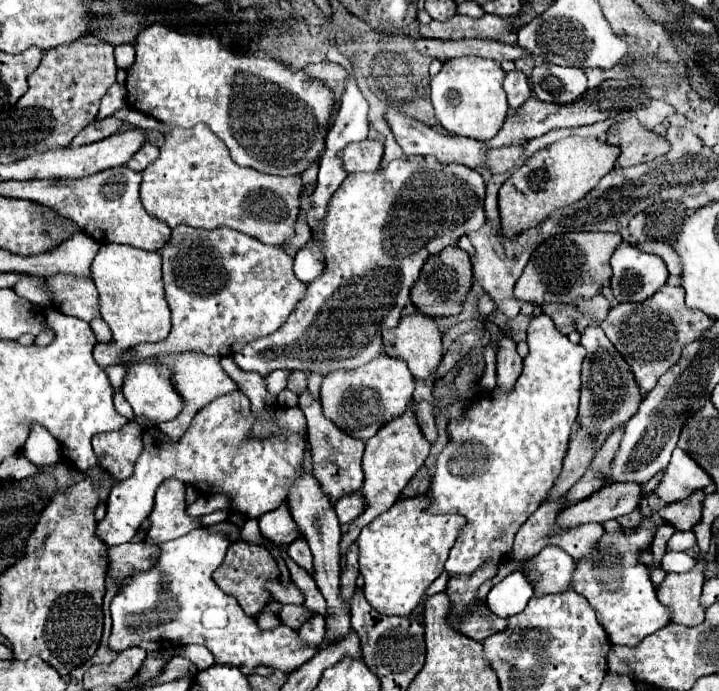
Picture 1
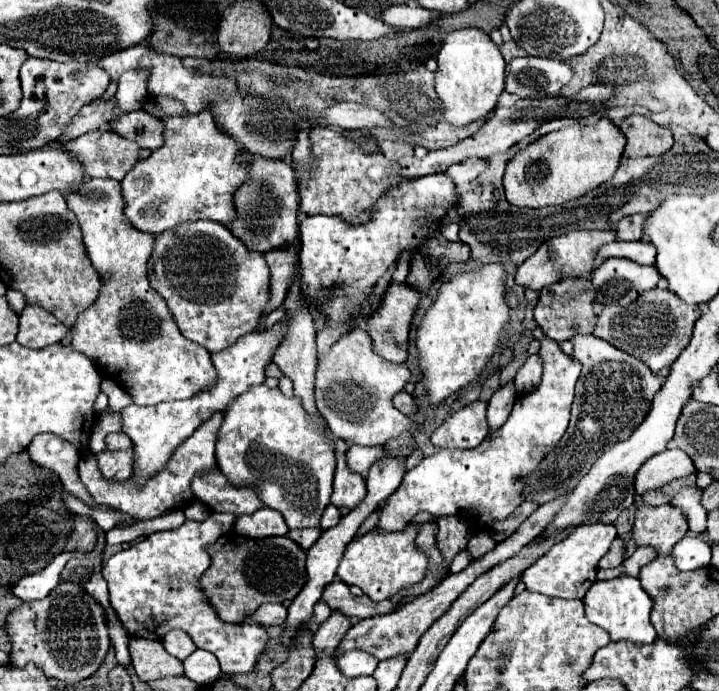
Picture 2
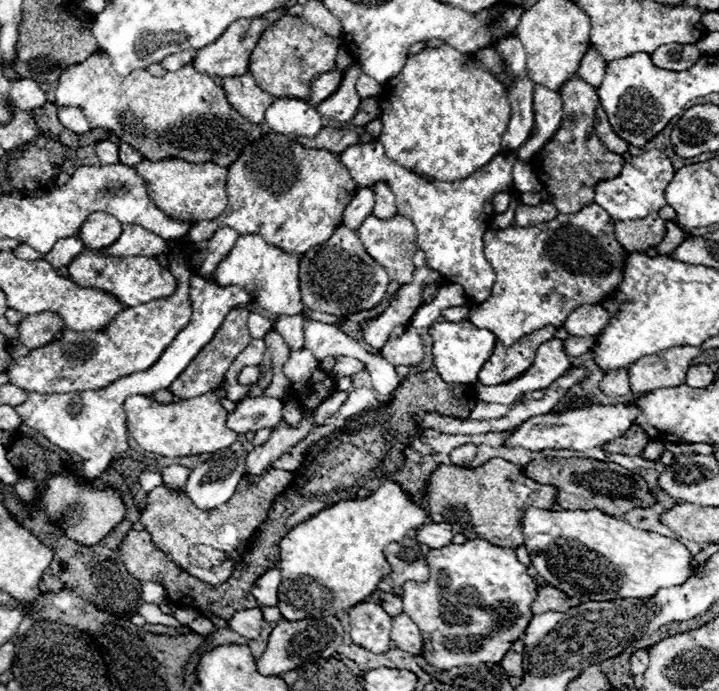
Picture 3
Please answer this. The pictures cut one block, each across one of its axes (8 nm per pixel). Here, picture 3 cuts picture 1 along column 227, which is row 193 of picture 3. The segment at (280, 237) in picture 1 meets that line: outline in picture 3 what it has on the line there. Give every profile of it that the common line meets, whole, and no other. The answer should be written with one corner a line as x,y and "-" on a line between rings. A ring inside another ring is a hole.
168,158
160,162
142,160
134,166
134,170
146,180
148,196
160,208
166,216
174,216
174,220
182,222
200,222
200,220
214,220
220,216
228,206
226,196
226,168
204,162
204,164
192,164
182,158

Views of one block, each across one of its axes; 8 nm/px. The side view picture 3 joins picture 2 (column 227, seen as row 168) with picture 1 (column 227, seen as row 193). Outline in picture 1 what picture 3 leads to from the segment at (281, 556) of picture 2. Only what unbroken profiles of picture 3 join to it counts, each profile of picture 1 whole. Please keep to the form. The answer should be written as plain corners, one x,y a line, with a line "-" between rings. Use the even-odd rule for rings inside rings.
232,542
228,546
224,562
214,572
214,582
220,586
220,590
232,594
248,616
256,616
270,602
270,592
266,590
266,584
278,580
278,576
280,576
278,562
272,558
272,554
266,548
246,542

